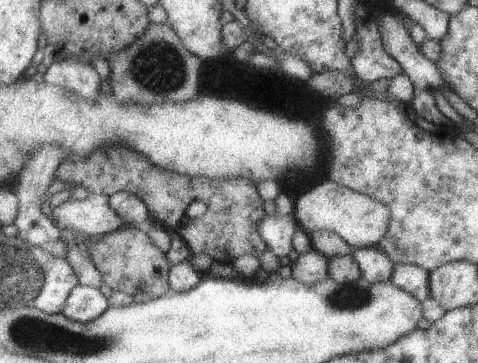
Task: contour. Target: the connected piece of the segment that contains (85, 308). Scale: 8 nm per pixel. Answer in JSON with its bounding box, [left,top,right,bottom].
[62,285,111,322]

